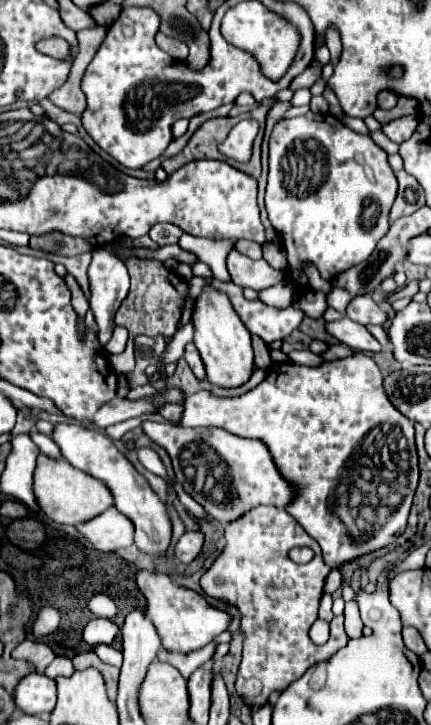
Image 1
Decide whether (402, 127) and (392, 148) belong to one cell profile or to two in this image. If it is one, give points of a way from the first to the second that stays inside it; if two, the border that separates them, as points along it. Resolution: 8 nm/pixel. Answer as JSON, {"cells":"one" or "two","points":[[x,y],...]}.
{"cells":"two","points":[[381,129],[393,142],[400,145]]}

